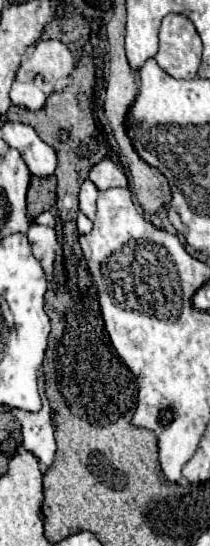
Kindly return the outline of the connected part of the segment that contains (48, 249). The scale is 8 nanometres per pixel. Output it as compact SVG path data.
M33 223L27 231L33 255L41 261L47 279L51 283L51 287L57 287L57 275L55 275L55 251L57 251L57 235L51 227L43 227Z

